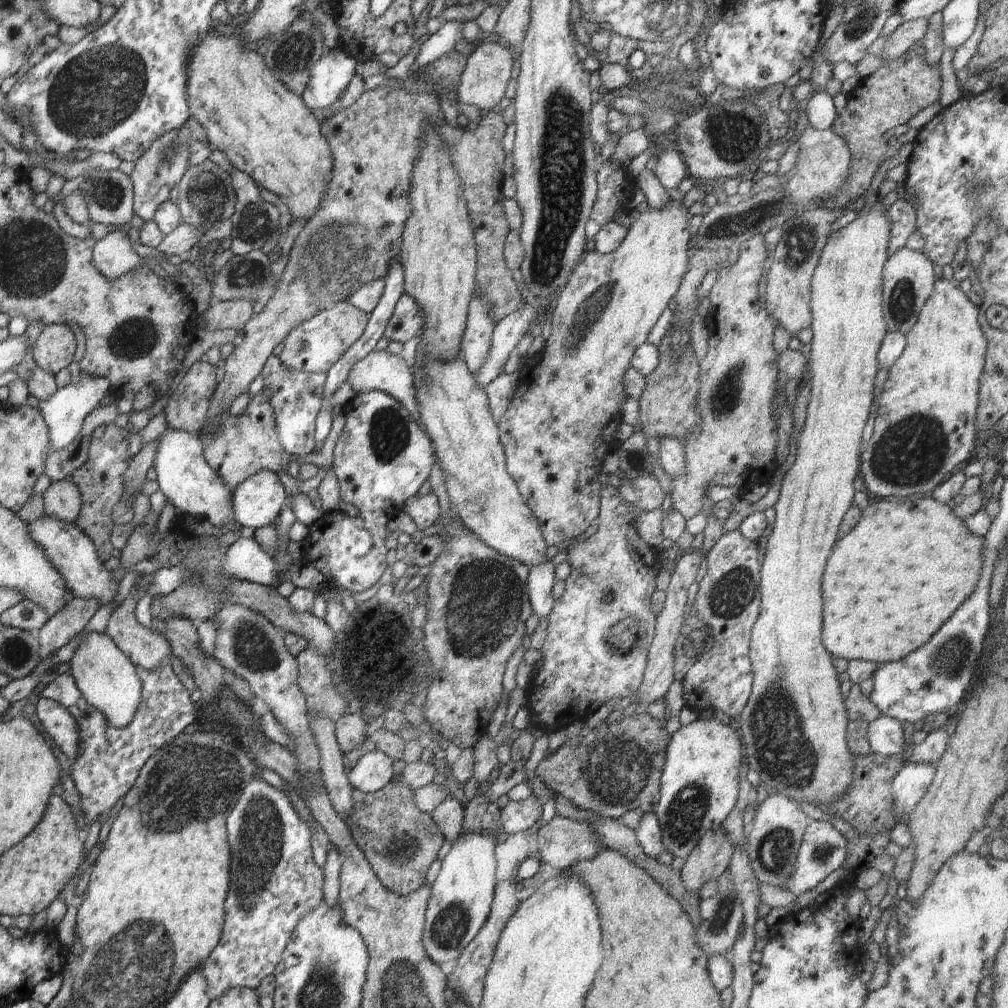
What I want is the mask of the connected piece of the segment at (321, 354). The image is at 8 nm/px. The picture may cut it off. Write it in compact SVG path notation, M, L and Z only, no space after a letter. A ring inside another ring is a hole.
M348 300L337 302L331 309L323 309L301 322L284 339L284 349L279 354L281 363L289 369L303 373L327 373L337 360L364 334L371 313L358 310Z

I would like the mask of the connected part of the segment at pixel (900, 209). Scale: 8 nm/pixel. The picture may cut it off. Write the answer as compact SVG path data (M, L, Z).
M898 199L886 211L890 221L891 235L889 240L889 256L906 246L906 240L916 228L915 208L904 200Z

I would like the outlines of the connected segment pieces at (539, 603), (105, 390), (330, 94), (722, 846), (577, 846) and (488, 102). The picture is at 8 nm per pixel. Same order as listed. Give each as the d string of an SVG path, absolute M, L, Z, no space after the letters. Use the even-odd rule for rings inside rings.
M546 562L546 564L531 566L529 570L527 587L532 611L540 619L545 619L552 614L554 608L555 600L550 591L558 581L555 579L555 568Z
M90 377L86 380L80 379L77 384L70 383L64 389L58 389L54 396L47 401L40 401L38 410L49 428L49 454L58 451L68 451L68 448L77 444L83 420L100 406L100 402L110 394L112 386L108 379L102 377Z
M341 45L328 50L311 66L306 88L301 94L304 104L311 110L337 107L344 90L354 78L355 58Z
M722 827L706 832L680 870L684 890L701 899L700 888L704 888L708 880L716 880L726 872L732 854L732 840L722 832Z
M556 816L537 833L536 846L540 860L558 872L576 862L592 859L600 848L605 848L585 821Z
M482 41L466 58L465 70L459 79L459 84L454 94L459 103L476 105L482 113L499 110L498 105L504 97L507 85L512 79L513 67L512 50L503 43Z

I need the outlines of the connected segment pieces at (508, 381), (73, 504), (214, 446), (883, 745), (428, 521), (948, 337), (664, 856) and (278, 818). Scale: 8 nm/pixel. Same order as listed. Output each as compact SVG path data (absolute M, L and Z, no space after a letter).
M518 371L513 374L503 372L485 387L489 408L496 423L506 413L511 397L516 393L518 378Z
M68 480L54 481L43 495L46 516L72 524L81 510L81 495L78 488Z
M262 387L254 397L249 398L244 414L232 416L229 412L222 411L215 431L209 433L204 431L203 427L197 434L203 448L204 460L208 462L208 466L213 469L216 476L226 484L230 496L234 496L236 488L244 480L248 480L260 470L268 470L276 475L281 471L286 472L287 465L294 458L284 450L279 441L273 408L269 403L270 397L271 392L266 387Z
M881 715L868 726L867 740L871 752L893 756L905 754L905 735L899 721L887 715Z
M432 489L426 496L415 495L404 502L403 513L410 516L420 531L436 524L443 515L440 511L439 499Z
M941 277L935 280L932 294L926 299L922 305L916 324L907 332L905 339L905 349L900 355L900 358L889 368L888 379L884 382L884 390L879 396L879 408L874 423L874 432L871 438L866 442L867 446L860 454L860 477L859 485L862 492L868 492L884 498L892 498L895 496L898 499L916 498L921 496L931 496L935 489L944 483L948 478L961 469L965 464L971 461L970 452L974 448L974 438L976 438L975 418L979 401L979 380L983 371L983 364L987 349L987 342L984 338L979 320L979 307L974 305L967 294L960 289L960 282L954 277L947 279Z
M644 812L634 830L638 843L647 857L670 864L673 858L662 846L662 832L655 812Z
M258 769L245 785L226 822L226 842L230 848L230 884L224 902L225 924L219 943L202 964L210 1000L231 988L256 990L266 976L275 972L298 920L304 918L306 912L312 912L312 908L316 908L324 898L323 870L314 861L311 832L307 824L298 816L289 798L268 784Z

